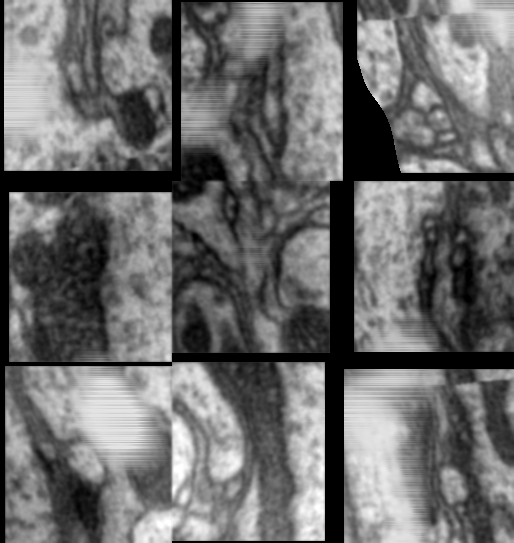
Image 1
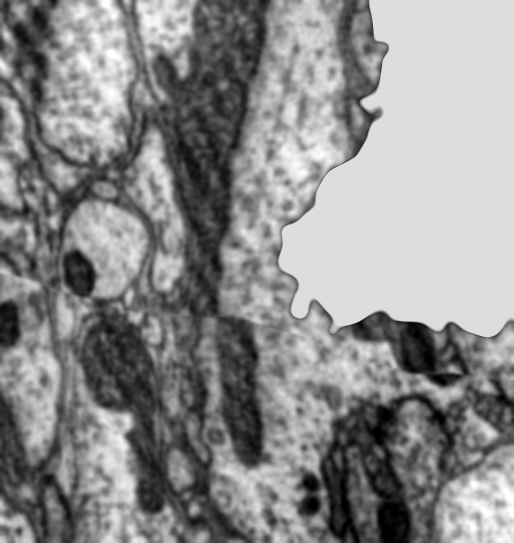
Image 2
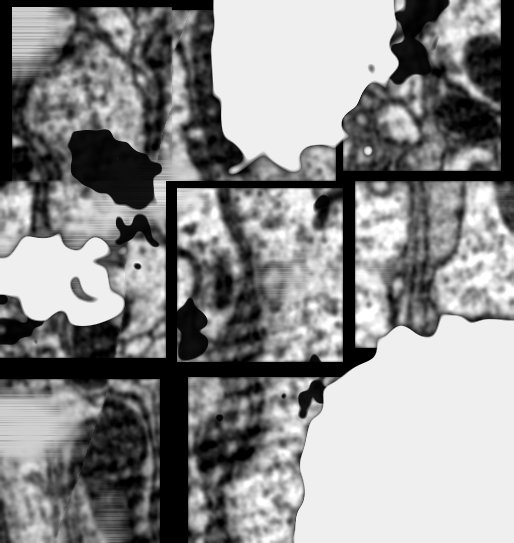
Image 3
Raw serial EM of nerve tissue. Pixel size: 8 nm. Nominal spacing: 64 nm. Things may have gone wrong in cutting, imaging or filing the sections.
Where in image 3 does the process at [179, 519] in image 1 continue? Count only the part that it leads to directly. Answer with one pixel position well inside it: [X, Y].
[137, 347]

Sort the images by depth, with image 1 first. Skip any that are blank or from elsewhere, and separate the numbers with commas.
1, 2, 3

